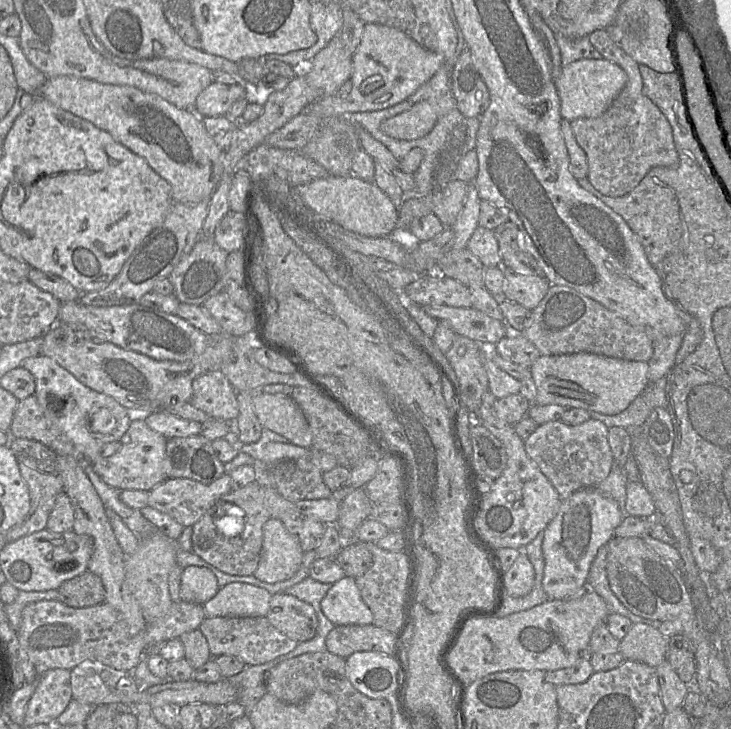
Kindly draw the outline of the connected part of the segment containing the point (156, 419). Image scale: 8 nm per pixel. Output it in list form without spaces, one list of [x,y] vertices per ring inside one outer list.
[[[167,411],[152,413],[144,421],[151,430],[166,439],[199,435],[203,429],[201,423],[180,418]]]

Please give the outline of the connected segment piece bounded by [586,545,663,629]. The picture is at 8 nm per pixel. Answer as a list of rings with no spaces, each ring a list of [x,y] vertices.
[[[603,545],[597,552],[587,576],[587,586],[595,591],[609,606],[611,612],[621,614],[633,623],[642,623],[659,628],[663,621],[650,620],[633,614],[612,591],[607,576],[607,546]]]

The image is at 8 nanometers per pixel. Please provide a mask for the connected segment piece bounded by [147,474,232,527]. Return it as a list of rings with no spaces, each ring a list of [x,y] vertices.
[[[224,474],[210,484],[187,478],[171,478],[149,491],[147,506],[171,516],[183,527],[192,527],[222,495],[232,490],[232,481]]]

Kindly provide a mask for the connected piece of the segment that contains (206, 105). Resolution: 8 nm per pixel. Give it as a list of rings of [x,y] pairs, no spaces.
[[[238,81],[238,83],[232,85],[212,82],[197,96],[193,109],[199,117],[223,116],[235,101],[241,99],[246,99],[244,81]]]

